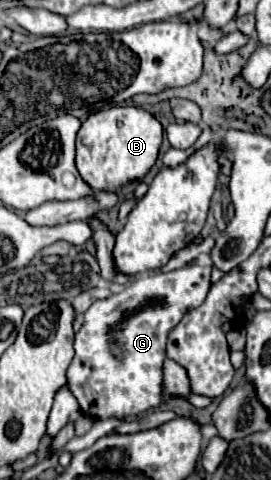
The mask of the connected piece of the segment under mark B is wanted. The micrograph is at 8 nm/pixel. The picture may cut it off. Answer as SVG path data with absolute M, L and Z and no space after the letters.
M110 107L92 113L76 139L76 167L80 177L96 191L118 191L126 183L142 179L158 157L162 125L140 107Z

